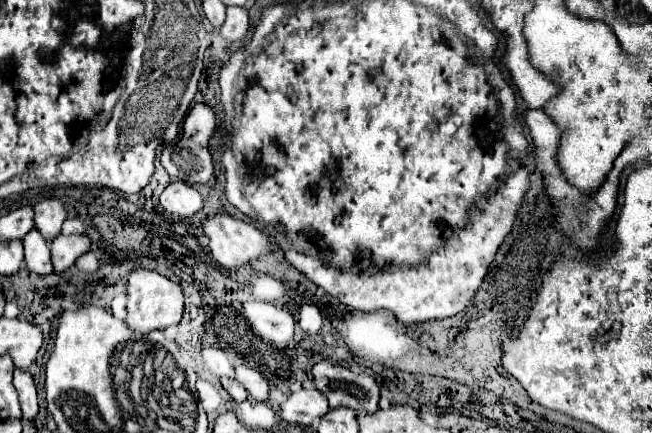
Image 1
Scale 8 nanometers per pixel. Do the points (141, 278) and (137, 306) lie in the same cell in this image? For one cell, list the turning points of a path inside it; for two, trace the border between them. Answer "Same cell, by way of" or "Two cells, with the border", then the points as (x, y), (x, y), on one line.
Same cell, by way of (145, 294)

